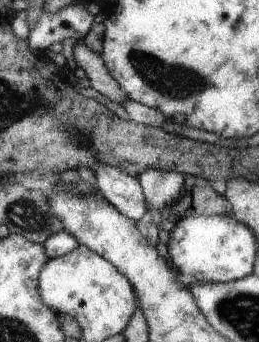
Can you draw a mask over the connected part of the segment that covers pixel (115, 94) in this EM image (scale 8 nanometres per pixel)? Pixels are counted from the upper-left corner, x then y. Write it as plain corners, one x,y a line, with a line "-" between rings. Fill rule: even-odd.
74,41
73,57
76,65
81,67
89,78
90,86
99,91
101,95
109,98
111,101
121,105
125,99
129,99
127,93
121,89
121,85
111,77
109,70
105,67
103,58
98,53
93,53
84,41

